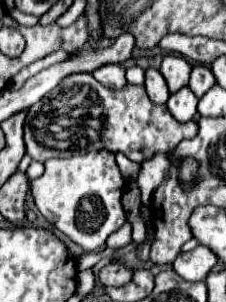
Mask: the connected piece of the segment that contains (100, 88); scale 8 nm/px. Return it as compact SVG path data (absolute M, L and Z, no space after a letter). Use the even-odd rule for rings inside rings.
M76 73L60 81L52 93L28 109L24 121L26 153L40 163L50 157L72 157L92 149L122 151L128 159L140 163L156 151L174 151L180 141L192 139L196 133L196 121L176 121L166 105L156 105L148 99L144 85L128 83L124 89L112 91L90 73Z

